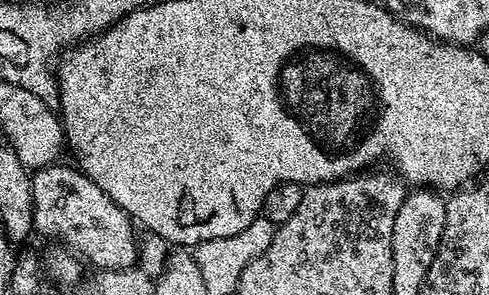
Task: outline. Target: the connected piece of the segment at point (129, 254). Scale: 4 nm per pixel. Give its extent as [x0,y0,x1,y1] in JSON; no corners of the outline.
[32,165,139,271]

